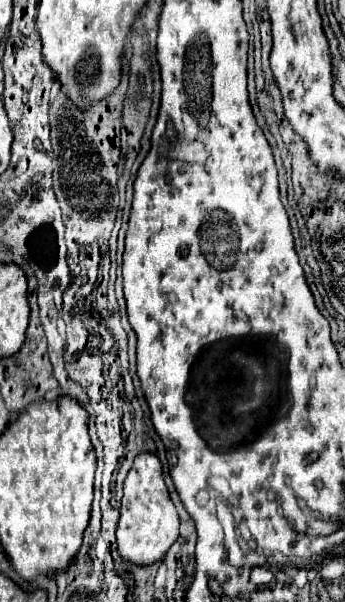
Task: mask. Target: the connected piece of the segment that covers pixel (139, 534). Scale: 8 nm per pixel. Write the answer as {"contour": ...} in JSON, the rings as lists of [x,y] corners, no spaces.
{"contour":[[[141,452],[125,478],[125,494],[121,500],[121,518],[117,528],[119,554],[137,566],[151,566],[163,560],[177,536],[179,516],[169,498],[169,490],[161,474],[161,462],[151,452]]]}

